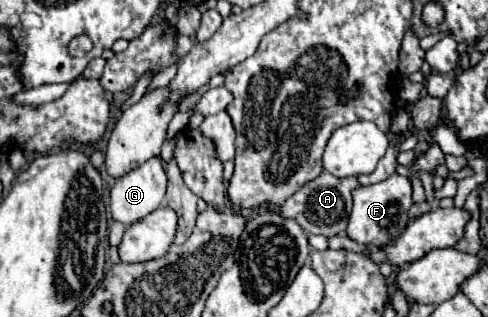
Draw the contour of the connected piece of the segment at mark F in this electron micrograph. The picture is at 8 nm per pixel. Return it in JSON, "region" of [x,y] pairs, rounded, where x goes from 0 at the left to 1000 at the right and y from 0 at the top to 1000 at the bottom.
{"region":[[[805,546],[777,577],[723,596],[723,666],[715,678],[711,741],[723,760],[756,779],[781,779],[793,760],[809,754],[834,716],[834,666],[846,647],[842,603],[846,596],[838,558],[826,558],[818,546]]]}

